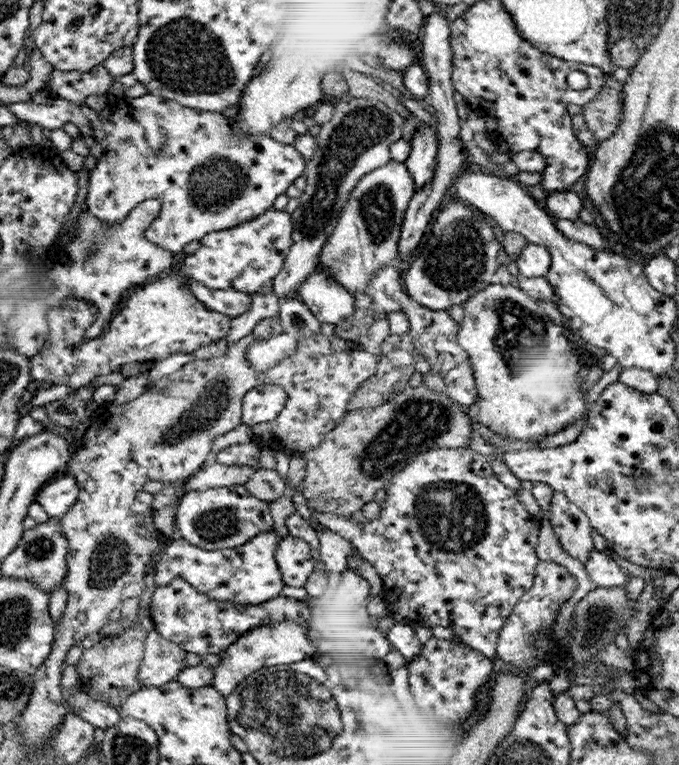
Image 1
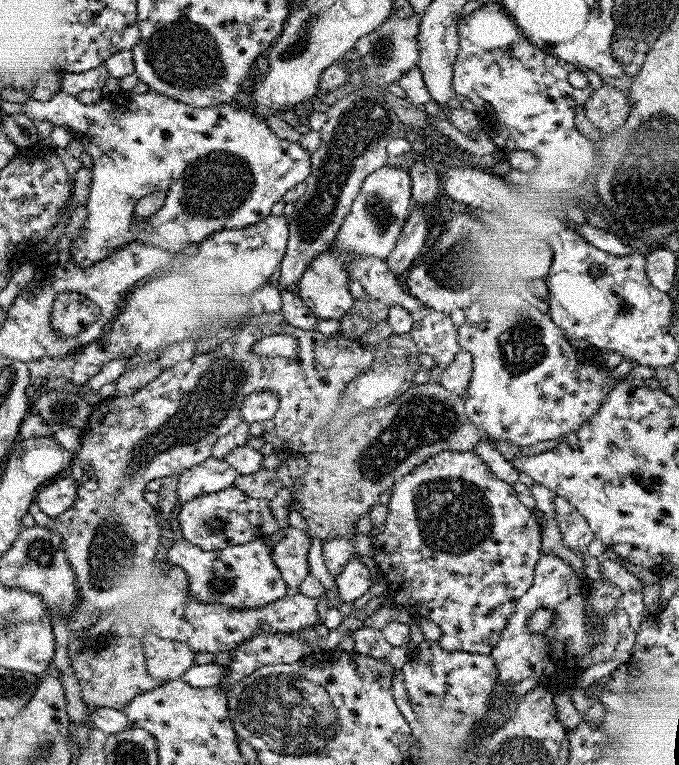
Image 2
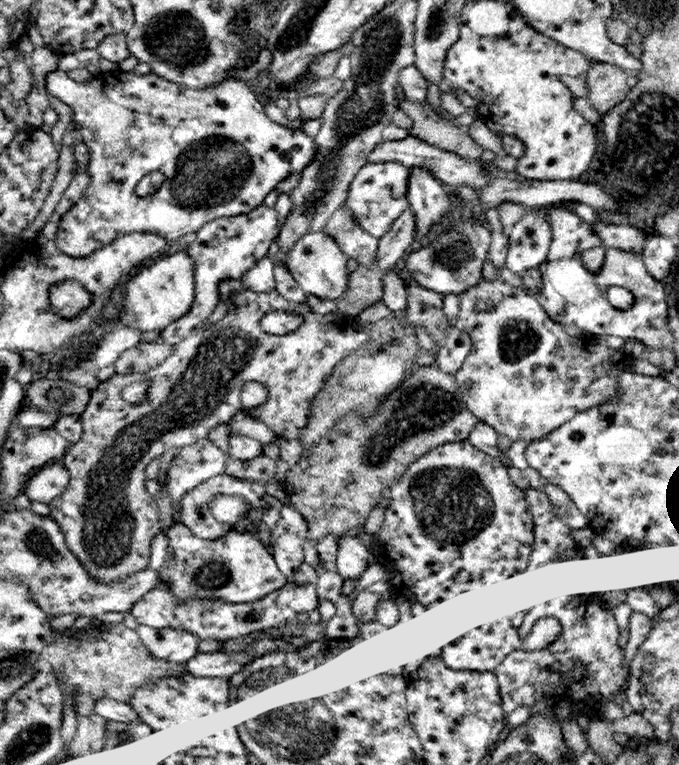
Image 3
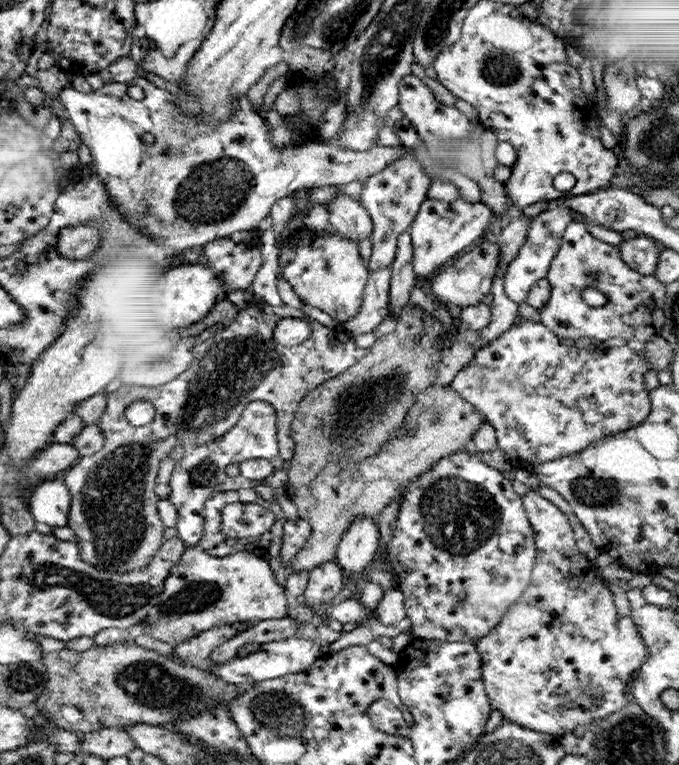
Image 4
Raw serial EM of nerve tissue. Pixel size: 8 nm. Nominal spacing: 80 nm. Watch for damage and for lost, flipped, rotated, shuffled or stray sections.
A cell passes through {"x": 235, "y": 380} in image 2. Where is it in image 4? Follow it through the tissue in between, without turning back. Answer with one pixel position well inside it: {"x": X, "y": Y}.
{"x": 114, "y": 510}

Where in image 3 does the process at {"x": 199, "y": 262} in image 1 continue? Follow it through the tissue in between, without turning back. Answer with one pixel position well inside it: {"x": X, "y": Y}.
{"x": 226, "y": 248}

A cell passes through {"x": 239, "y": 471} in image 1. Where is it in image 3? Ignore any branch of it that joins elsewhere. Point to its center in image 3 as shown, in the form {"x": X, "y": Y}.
{"x": 191, "y": 466}

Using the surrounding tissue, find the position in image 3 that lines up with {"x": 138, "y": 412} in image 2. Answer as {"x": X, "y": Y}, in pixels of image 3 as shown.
{"x": 133, "y": 398}

